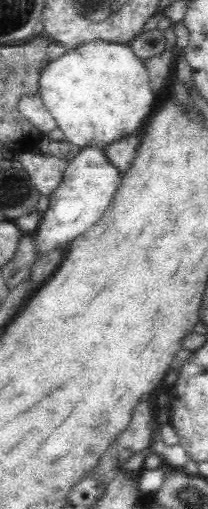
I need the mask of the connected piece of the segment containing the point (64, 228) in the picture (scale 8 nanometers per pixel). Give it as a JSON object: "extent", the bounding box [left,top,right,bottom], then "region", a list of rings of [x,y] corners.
{"extent":[32,147,122,257],"region":[[[96,147],[81,149],[67,165],[62,182],[49,196],[48,209],[41,213],[41,219],[32,233],[37,257],[66,247],[69,242],[88,232],[106,213],[118,190],[120,180],[122,176],[104,157],[103,149]]]}

